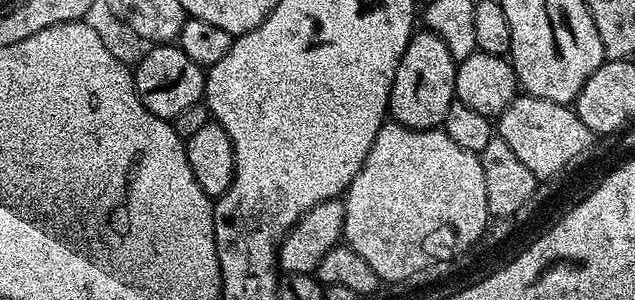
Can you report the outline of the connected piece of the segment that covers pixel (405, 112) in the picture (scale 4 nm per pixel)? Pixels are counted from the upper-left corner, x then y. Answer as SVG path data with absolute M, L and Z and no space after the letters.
M427 30L413 31L410 42L406 46L394 74L394 86L390 90L390 98L388 99L391 119L395 123L419 132L440 128L446 118L446 110L450 110L450 106L456 100L457 67L458 61L450 54L450 50L446 50L446 42L442 42L442 38L438 38L438 34Z

